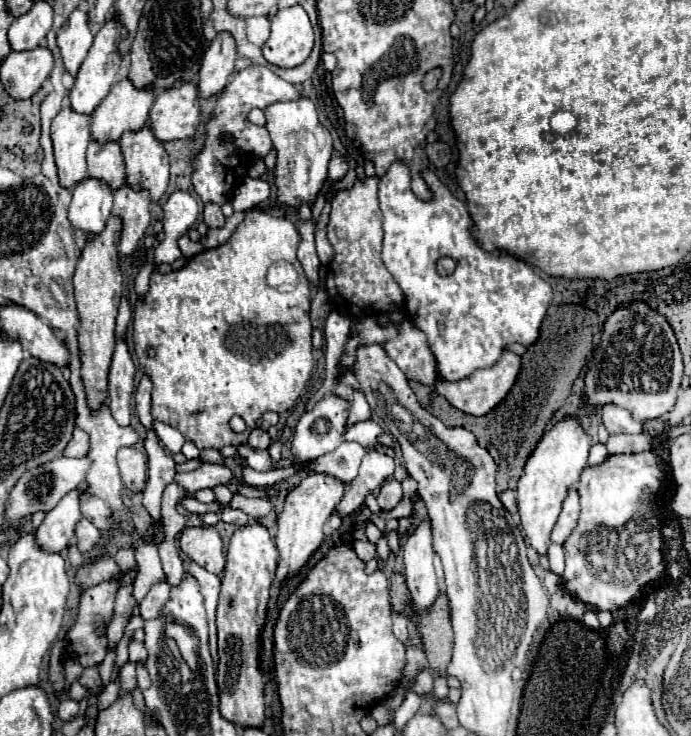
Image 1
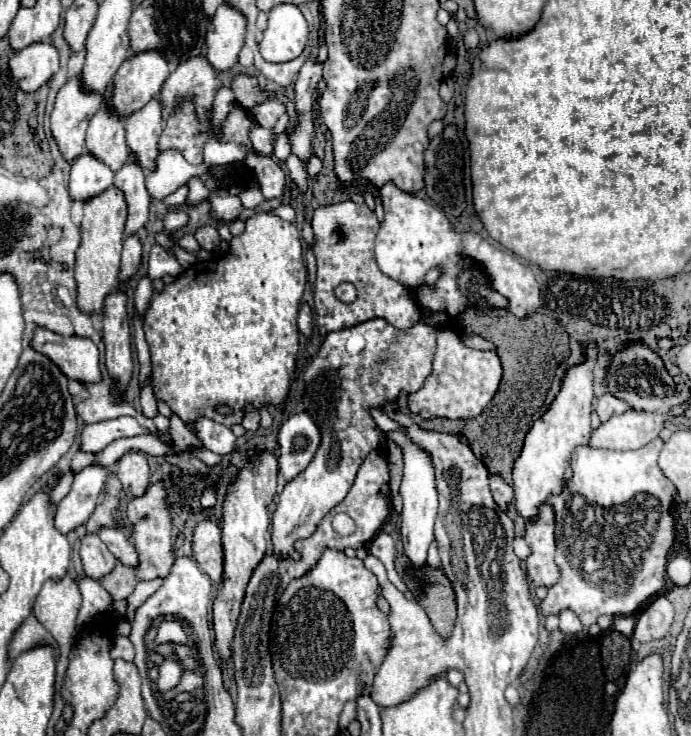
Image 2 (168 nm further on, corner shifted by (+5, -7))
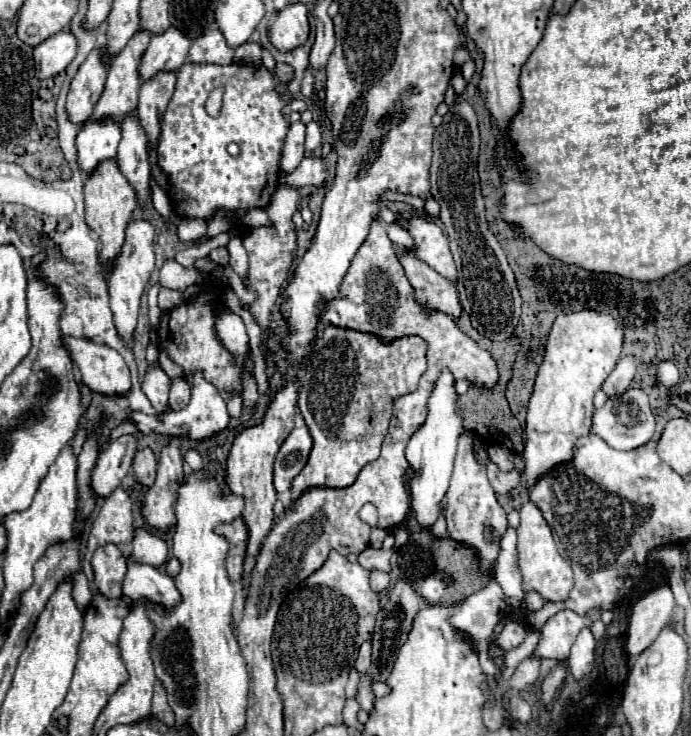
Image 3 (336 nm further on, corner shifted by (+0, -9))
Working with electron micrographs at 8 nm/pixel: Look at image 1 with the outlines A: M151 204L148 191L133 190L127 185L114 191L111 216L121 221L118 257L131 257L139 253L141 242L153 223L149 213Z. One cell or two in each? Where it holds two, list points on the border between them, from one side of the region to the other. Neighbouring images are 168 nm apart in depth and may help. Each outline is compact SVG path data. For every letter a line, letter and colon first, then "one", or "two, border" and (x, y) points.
A: one

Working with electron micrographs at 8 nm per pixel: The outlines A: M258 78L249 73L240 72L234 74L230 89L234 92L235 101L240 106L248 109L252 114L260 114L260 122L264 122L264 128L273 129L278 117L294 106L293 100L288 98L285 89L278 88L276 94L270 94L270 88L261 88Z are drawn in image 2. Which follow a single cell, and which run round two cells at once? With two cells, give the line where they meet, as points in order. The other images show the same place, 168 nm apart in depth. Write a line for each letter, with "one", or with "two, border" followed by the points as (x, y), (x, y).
A: two, border (286, 107), (278, 99), (272, 98), (265, 99), (248, 110)

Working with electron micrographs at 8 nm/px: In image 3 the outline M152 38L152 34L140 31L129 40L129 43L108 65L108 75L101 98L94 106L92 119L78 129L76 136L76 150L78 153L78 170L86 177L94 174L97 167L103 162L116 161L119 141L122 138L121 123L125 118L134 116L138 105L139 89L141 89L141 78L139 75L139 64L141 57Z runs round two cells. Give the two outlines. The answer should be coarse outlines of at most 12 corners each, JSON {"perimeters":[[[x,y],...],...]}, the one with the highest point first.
{"perimeters":[[[137,32],[108,65],[92,120],[134,116],[139,64],[152,34]],[[90,119],[76,136],[78,170],[86,177],[116,161],[121,127]]]}

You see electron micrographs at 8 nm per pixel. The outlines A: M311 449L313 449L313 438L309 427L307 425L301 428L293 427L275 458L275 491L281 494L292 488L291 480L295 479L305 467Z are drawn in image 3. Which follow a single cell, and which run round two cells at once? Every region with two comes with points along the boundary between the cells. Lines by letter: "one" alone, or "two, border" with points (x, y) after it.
A: one

